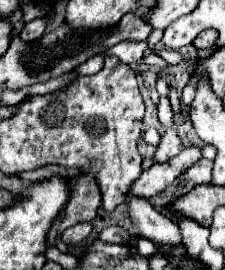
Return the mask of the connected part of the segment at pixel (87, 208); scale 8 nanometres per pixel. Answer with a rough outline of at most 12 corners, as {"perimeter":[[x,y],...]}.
{"perimeter":[[90,175],[70,181],[72,195],[60,223],[56,247],[68,253],[60,239],[74,223],[92,221],[100,189]]}

